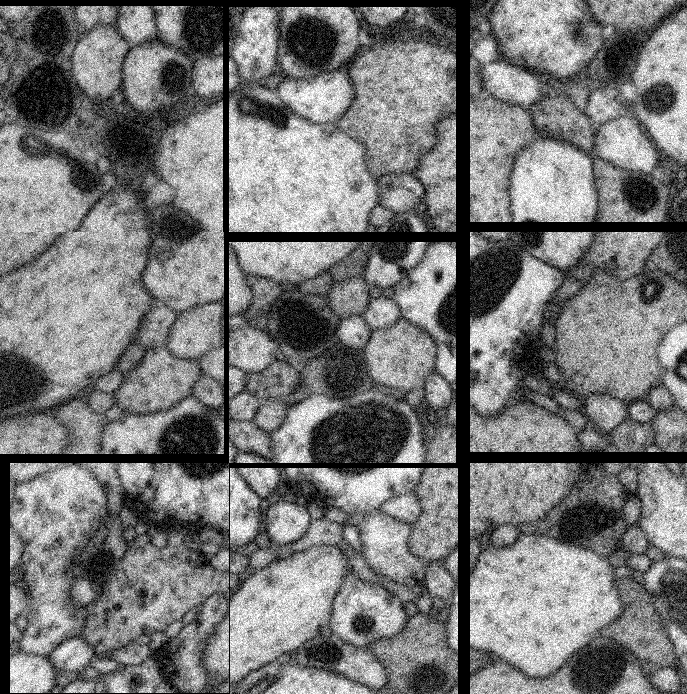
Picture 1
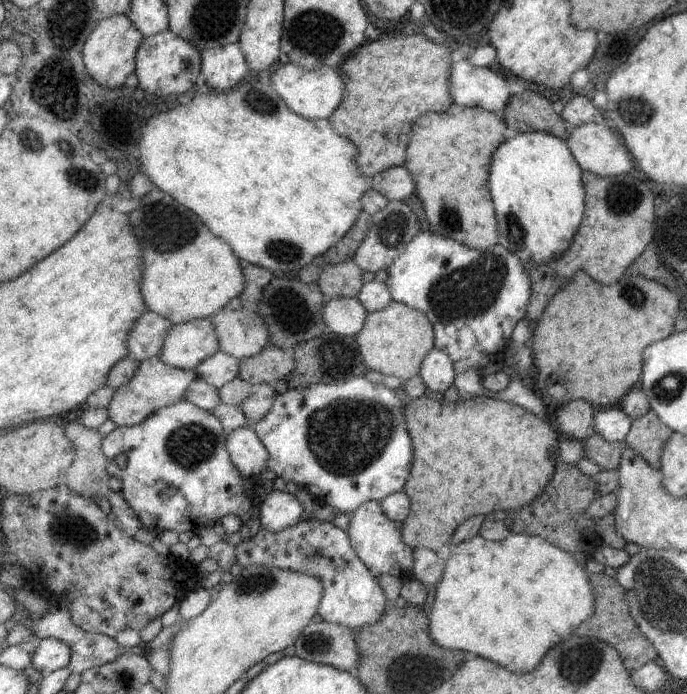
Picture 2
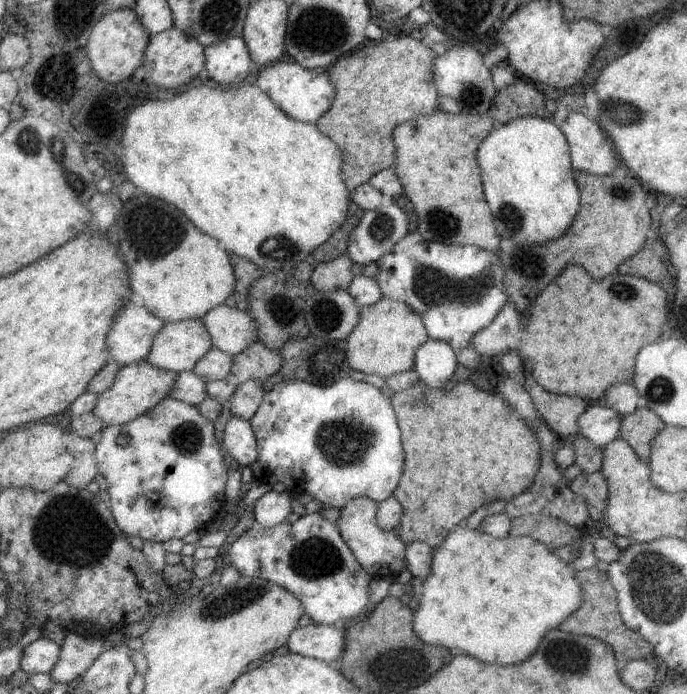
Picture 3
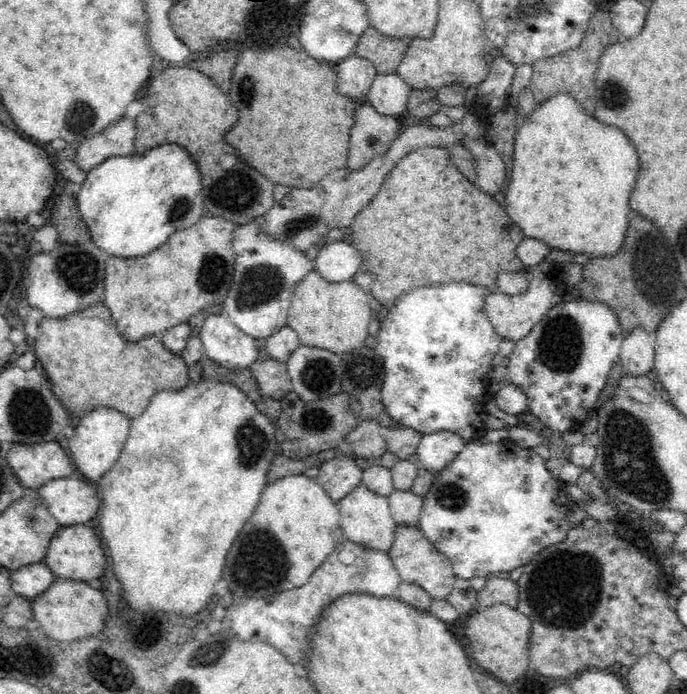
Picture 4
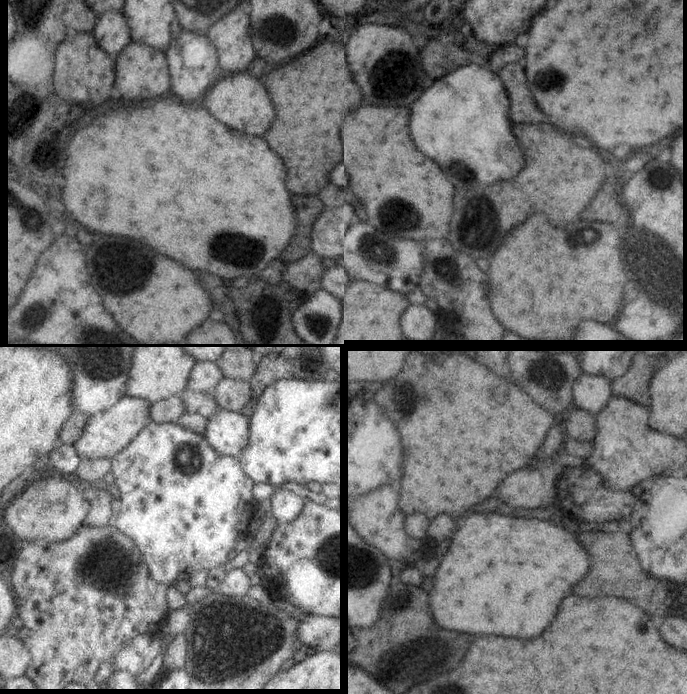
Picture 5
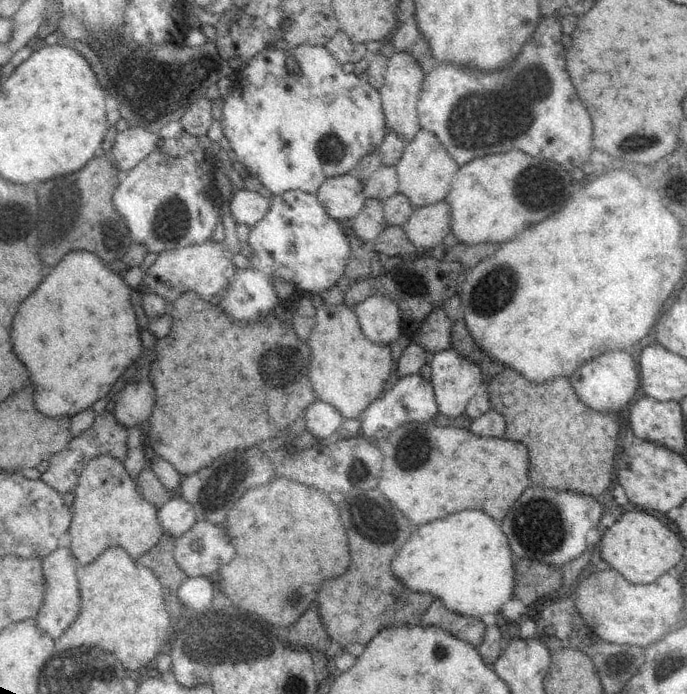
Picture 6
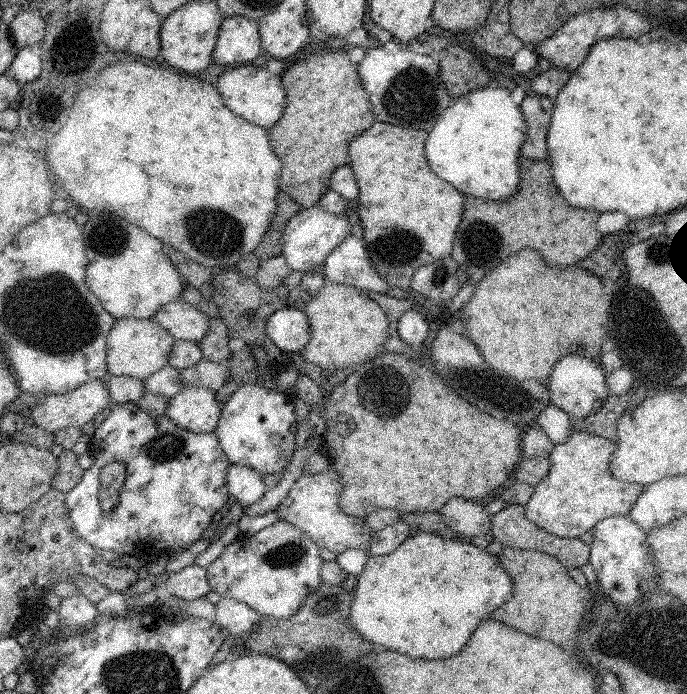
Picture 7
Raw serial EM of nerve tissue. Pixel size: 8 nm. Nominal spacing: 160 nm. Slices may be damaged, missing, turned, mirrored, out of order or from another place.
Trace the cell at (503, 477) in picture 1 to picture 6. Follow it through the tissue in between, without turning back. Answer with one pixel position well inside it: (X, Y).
(220, 386)

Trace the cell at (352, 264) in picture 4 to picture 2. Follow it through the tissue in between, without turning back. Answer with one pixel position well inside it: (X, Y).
(436, 371)

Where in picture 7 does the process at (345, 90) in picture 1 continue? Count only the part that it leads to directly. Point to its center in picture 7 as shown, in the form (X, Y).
(256, 96)

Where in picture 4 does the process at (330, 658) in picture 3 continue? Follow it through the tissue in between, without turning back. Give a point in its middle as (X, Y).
(637, 355)

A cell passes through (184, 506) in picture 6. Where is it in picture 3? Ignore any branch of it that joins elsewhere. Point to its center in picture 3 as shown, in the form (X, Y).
(601, 425)

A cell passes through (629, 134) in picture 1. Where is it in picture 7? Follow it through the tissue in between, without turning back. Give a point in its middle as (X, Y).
(537, 111)

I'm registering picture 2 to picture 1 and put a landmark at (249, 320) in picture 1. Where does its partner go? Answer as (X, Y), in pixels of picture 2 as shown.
(251, 310)

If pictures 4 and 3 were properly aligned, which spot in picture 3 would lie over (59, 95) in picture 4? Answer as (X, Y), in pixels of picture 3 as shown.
(633, 100)

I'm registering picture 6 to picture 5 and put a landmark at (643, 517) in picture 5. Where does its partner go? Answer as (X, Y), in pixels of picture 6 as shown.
(40, 497)

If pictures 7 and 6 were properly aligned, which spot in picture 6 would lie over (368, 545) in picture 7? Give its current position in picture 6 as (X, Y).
(154, 286)

